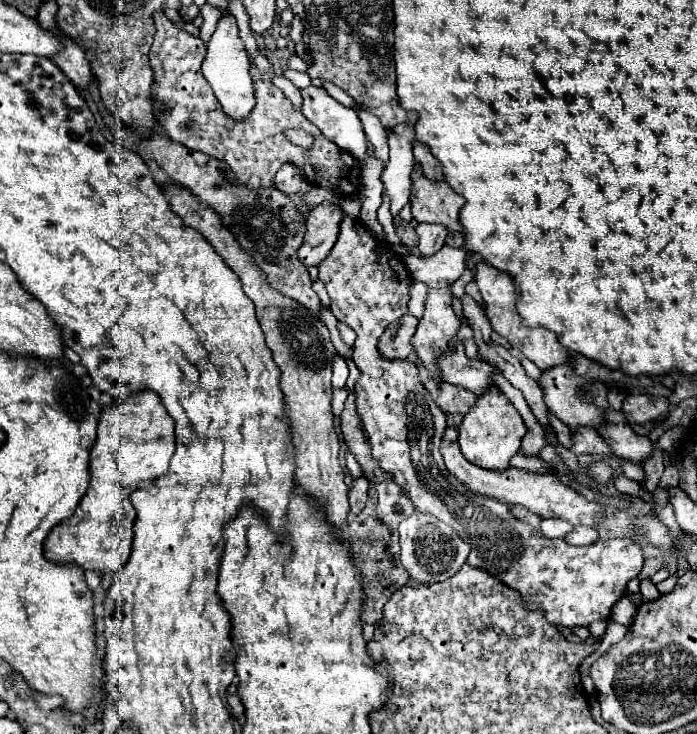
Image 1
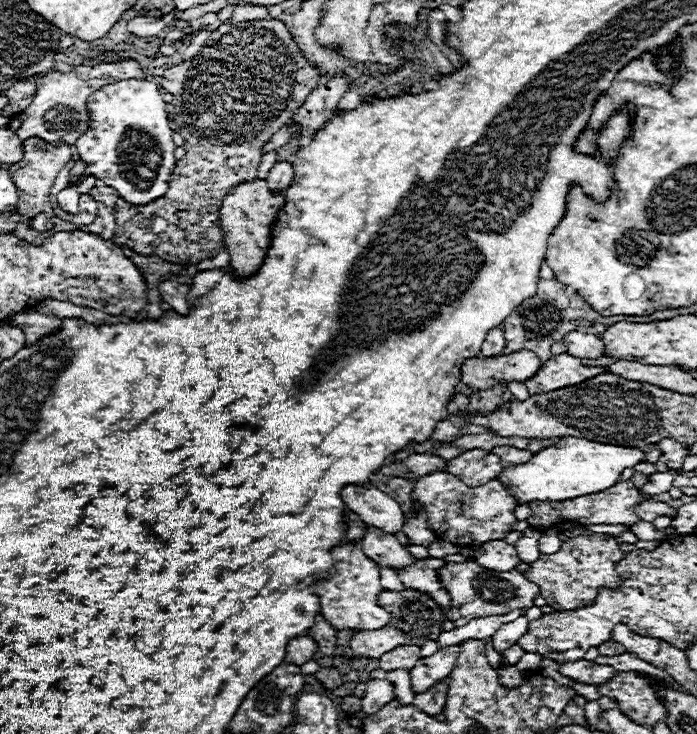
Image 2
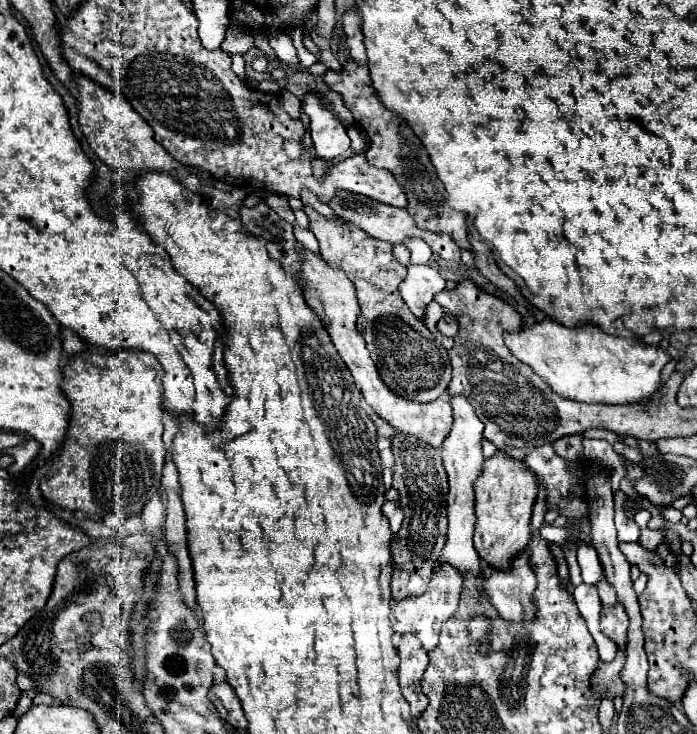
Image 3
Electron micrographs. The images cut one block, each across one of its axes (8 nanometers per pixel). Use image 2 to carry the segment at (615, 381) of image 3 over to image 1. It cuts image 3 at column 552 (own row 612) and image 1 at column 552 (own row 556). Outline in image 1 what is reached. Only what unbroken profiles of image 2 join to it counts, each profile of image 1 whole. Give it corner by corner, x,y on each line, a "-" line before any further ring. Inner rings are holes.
478,264
476,266
476,284
484,298
486,316
492,324
492,330
496,330
500,336
504,336
512,348
520,350
528,360
532,360
542,370
570,362
570,352
558,342
554,332
544,330
544,328
524,328
522,326
522,318
516,314
516,306
514,306
516,304
516,288
508,274
502,274
500,270
496,270
490,264

